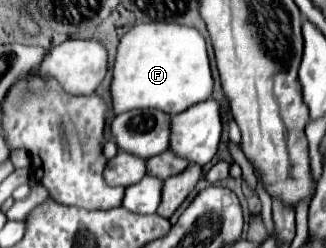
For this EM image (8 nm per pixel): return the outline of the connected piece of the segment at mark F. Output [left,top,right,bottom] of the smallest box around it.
[109,22,213,116]

